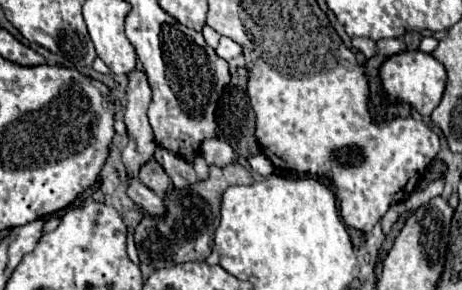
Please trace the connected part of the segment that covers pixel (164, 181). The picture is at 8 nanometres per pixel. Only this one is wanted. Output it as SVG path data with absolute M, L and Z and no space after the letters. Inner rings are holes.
M150 160L140 168L138 180L142 184L150 186L150 190L154 190L156 194L164 194L170 188L170 178L166 176L164 168L156 160Z

